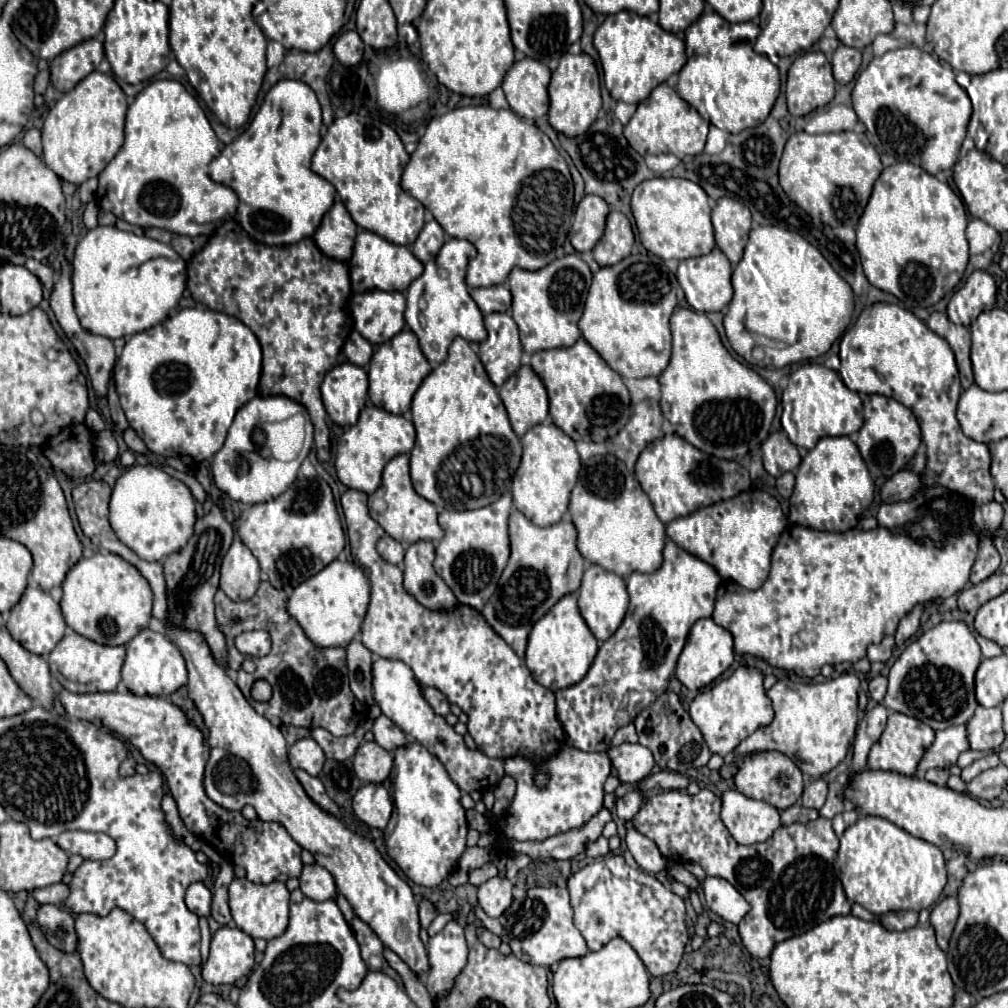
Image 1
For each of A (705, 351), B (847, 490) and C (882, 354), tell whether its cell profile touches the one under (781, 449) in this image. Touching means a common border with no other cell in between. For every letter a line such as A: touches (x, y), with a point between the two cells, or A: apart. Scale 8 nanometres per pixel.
A: touches (763, 441)
B: touches (800, 462)
C: apart

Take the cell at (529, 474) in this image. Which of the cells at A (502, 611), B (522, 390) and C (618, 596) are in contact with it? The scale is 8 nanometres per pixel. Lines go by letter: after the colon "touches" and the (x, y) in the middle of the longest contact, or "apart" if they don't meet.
A: touches (536, 524)
B: touches (532, 427)
C: apart

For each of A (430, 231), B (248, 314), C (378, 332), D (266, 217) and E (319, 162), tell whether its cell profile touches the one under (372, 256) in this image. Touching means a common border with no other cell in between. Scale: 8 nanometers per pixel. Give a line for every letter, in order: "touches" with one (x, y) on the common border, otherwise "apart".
A: touches (415, 256)
B: touches (349, 276)
C: touches (379, 289)
D: apart
E: touches (384, 237)

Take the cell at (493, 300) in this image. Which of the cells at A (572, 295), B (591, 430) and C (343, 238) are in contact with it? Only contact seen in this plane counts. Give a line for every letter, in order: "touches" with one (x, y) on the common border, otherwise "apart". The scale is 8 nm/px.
A: touches (511, 296)
B: apart
C: apart

